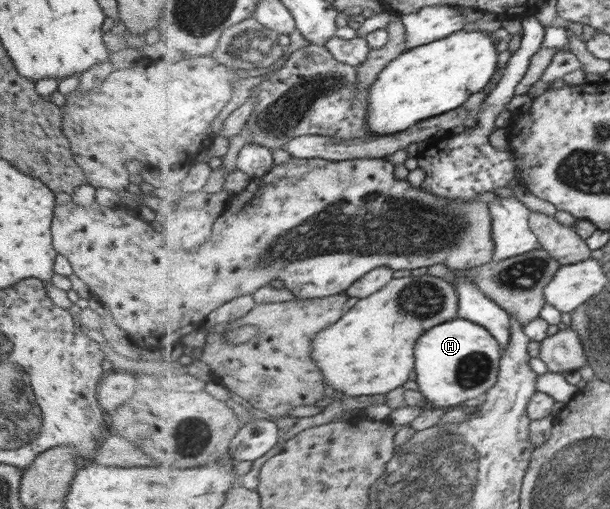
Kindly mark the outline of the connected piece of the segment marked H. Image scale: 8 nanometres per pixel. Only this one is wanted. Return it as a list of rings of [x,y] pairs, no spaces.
[[[453,319],[428,330],[418,340],[415,347],[416,365],[414,368],[415,381],[418,384],[418,390],[427,400],[427,407],[457,406],[465,400],[485,395],[490,388],[497,384],[502,351],[502,344],[498,341],[498,338],[495,338],[494,334],[491,334],[490,330],[487,330],[487,327],[467,319]]]

